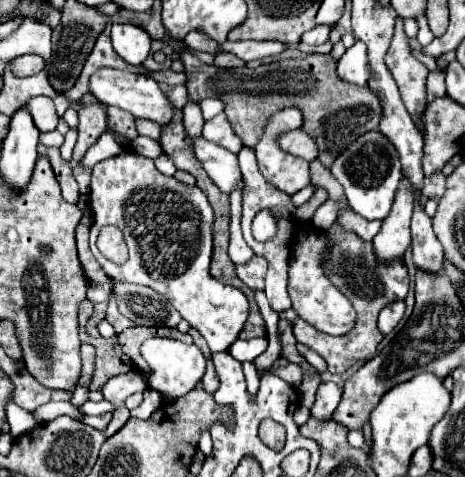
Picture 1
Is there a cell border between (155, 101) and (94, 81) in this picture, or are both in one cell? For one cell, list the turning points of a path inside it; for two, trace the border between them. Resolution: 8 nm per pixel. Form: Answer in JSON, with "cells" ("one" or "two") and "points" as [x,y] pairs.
{"cells":"one","points":[[138,98]]}

